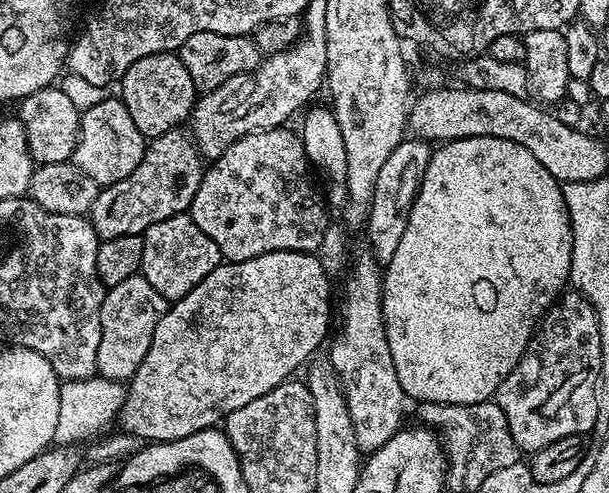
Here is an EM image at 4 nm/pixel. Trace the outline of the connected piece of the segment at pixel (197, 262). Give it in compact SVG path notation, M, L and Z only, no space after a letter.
M189 214L165 218L165 222L149 226L142 237L141 274L168 302L185 298L193 286L200 284L221 263L217 242L213 242Z

